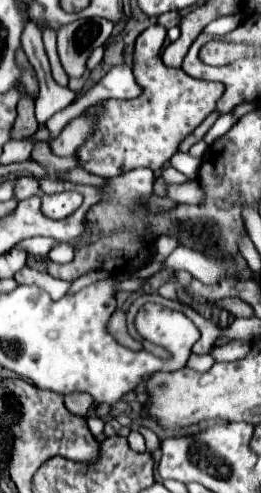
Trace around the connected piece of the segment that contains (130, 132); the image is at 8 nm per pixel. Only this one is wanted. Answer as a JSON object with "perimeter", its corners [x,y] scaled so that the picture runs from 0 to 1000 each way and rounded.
{"perimeter":[[[590,49],[552,61],[517,85],[510,150],[548,174],[548,191],[517,203],[402,203],[341,223],[372,231],[379,247],[364,268],[295,304],[303,337],[349,353],[433,361],[510,341],[617,345],[617,337],[678,308],[686,292],[724,276],[824,219],[824,207],[854,195],[862,174],[847,166],[785,166],[732,158],[693,140],[625,130],[609,101],[625,93],[640,61]]]}

